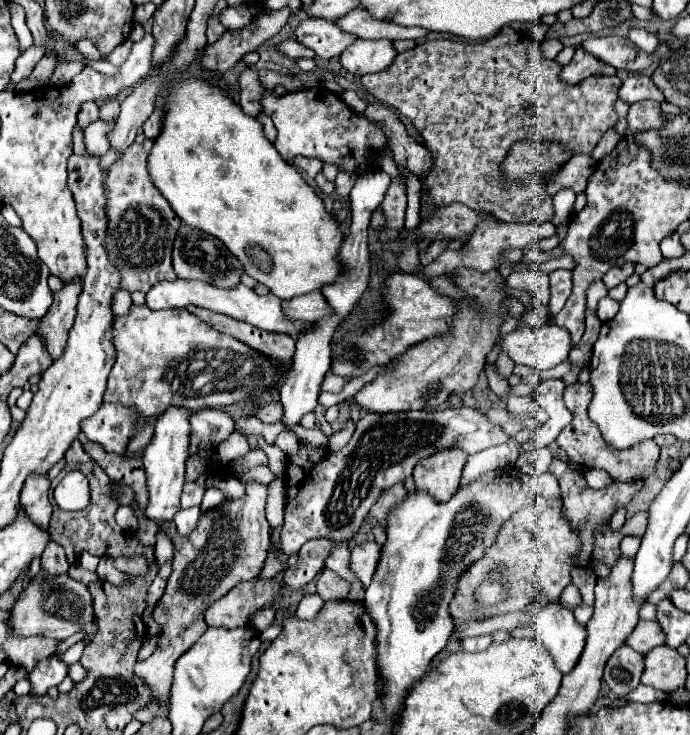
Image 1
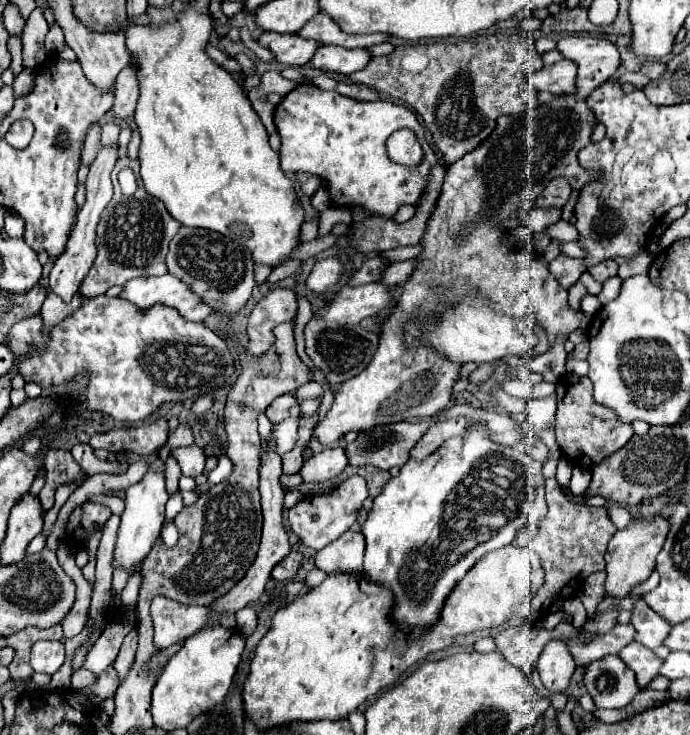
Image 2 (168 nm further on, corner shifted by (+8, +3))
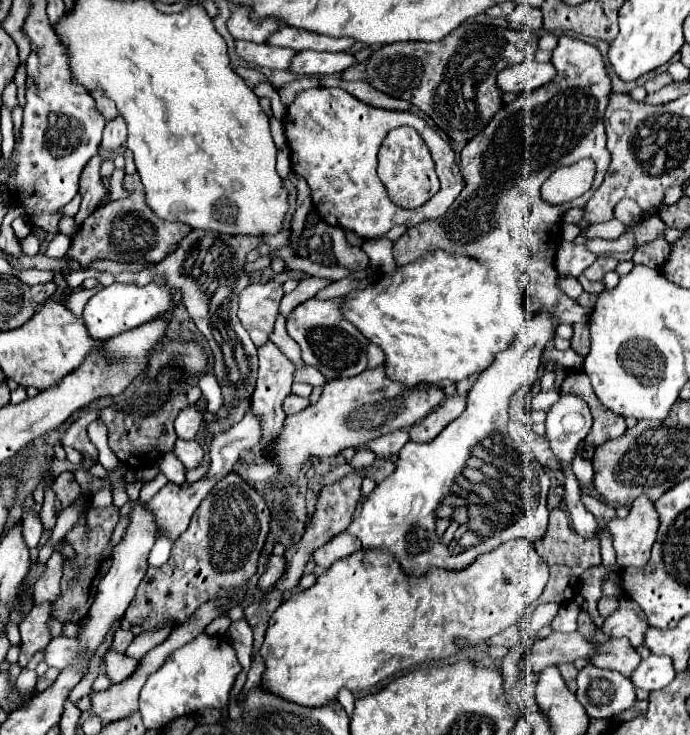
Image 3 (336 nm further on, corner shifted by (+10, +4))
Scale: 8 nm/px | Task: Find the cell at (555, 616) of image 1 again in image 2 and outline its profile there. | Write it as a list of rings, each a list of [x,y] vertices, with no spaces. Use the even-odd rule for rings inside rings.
[[[551,641],[539,657],[537,671],[543,685],[551,693],[565,693],[575,671],[575,663],[567,651],[567,645],[563,645],[563,641]]]

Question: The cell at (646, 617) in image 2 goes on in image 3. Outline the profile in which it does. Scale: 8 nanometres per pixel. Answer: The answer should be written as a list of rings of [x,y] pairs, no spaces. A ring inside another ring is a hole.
[[[621,598],[619,608],[605,618],[603,628],[611,638],[627,638],[633,648],[637,648],[645,642],[645,630],[649,628],[649,622],[637,602]]]

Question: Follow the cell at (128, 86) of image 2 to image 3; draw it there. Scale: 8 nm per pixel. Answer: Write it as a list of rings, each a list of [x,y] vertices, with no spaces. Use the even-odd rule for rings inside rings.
[[[115,116],[113,120],[109,120],[105,124],[105,130],[103,130],[103,140],[101,140],[101,146],[109,152],[115,152],[117,148],[123,146],[127,138],[127,126],[125,126],[125,120],[123,116]]]

